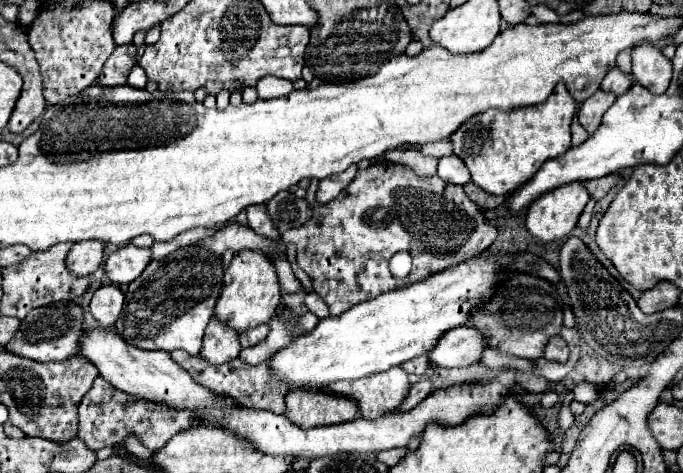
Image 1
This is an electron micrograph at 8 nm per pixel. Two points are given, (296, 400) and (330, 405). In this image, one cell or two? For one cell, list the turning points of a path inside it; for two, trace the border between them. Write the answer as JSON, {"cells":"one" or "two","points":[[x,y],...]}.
{"cells":"one","points":[[296,396],[316,397]]}

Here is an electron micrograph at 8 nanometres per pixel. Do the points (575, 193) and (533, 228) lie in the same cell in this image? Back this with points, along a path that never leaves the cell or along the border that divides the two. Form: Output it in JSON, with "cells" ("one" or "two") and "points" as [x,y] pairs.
{"cells":"one","points":[[548,211],[539,227]]}

